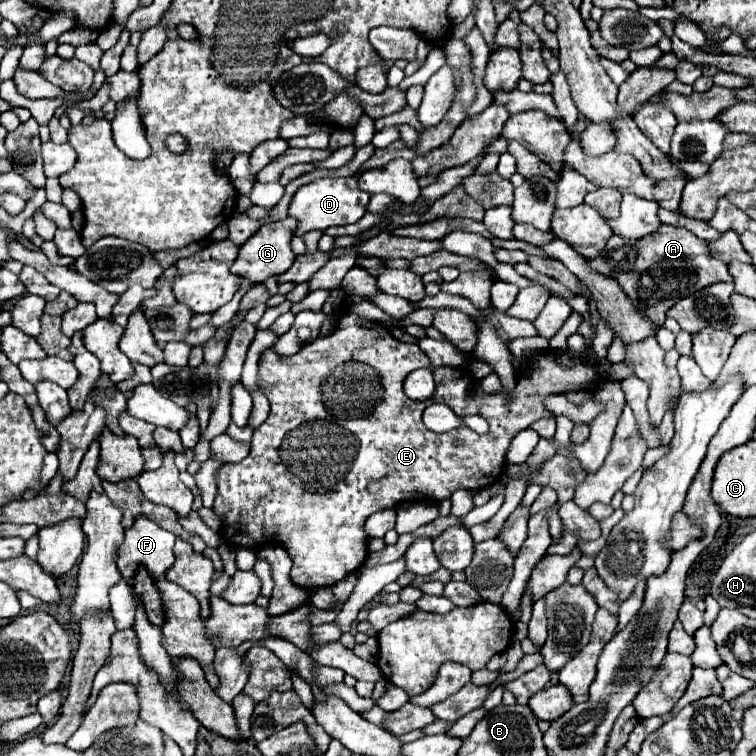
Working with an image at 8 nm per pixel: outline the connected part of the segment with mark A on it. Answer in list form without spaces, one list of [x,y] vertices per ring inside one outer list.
[[[660,225],[660,229],[638,241],[626,241],[616,233],[608,239],[604,251],[610,259],[618,261],[614,279],[622,285],[630,301],[642,309],[656,325],[662,325],[666,311],[674,307],[682,297],[696,293],[716,281],[732,281],[726,263],[714,259],[706,247],[706,241],[698,239],[694,233],[674,225]]]

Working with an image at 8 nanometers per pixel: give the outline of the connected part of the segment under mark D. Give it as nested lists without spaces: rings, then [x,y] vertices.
[[[340,177],[340,179],[318,179],[314,183],[308,183],[300,187],[290,203],[288,215],[298,219],[296,235],[304,235],[308,231],[320,229],[326,231],[332,225],[346,225],[356,223],[366,213],[370,195],[360,189],[356,177]]]

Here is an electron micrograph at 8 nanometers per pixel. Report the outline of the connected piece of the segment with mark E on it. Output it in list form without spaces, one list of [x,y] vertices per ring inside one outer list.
[[[354,313],[340,315],[332,335],[318,337],[290,357],[266,349],[260,355],[258,385],[270,399],[270,415],[260,429],[254,431],[250,455],[240,463],[222,465],[216,475],[218,493],[214,511],[224,521],[224,541],[248,549],[256,549],[268,541],[284,541],[284,547],[294,561],[290,573],[294,585],[304,589],[332,587],[360,569],[366,561],[368,537],[364,523],[372,513],[390,507],[396,509],[402,503],[440,503],[450,499],[458,489],[476,491],[490,487],[494,481],[500,481],[504,473],[506,453],[514,433],[530,429],[532,423],[540,419],[556,419],[556,415],[544,405],[546,397],[582,389],[594,391],[600,385],[600,375],[594,363],[580,359],[572,367],[564,367],[560,363],[560,353],[554,351],[540,351],[528,361],[526,373],[516,379],[516,387],[510,391],[500,389],[496,395],[484,393],[480,381],[470,377],[466,369],[434,367],[436,393],[430,401],[446,403],[458,417],[480,413],[490,429],[496,429],[496,435],[492,431],[478,435],[470,427],[460,425],[450,433],[436,435],[422,423],[426,403],[412,401],[402,391],[406,375],[418,367],[432,367],[432,363],[416,343],[400,343],[380,323],[366,321]]]

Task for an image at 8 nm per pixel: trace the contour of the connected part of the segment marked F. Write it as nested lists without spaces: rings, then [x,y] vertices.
[[[140,515],[134,521],[134,527],[126,529],[124,533],[124,543],[118,549],[118,569],[122,573],[122,577],[128,581],[136,575],[138,567],[146,567],[148,573],[154,579],[160,579],[166,575],[166,571],[174,565],[176,557],[174,557],[174,543],[176,543],[176,535],[162,529],[160,525],[156,525],[152,519]]]

